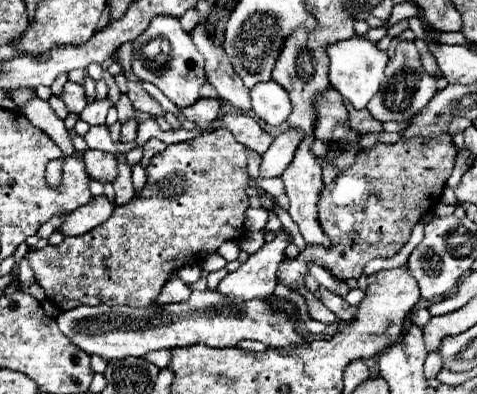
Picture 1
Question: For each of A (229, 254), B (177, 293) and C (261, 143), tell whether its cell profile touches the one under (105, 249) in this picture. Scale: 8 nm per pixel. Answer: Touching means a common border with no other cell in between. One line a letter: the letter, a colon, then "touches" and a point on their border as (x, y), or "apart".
A: touches (226, 241)
B: touches (162, 287)
C: touches (231, 133)

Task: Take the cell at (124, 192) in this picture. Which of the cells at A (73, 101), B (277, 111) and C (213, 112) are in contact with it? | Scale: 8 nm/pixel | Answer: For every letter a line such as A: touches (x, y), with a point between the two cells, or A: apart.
A: apart
B: apart
C: apart

